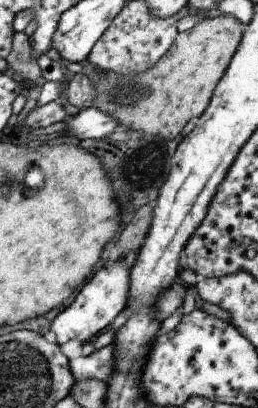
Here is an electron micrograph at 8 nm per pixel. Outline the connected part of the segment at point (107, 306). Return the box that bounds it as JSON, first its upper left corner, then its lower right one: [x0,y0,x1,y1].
[50,260,131,345]

